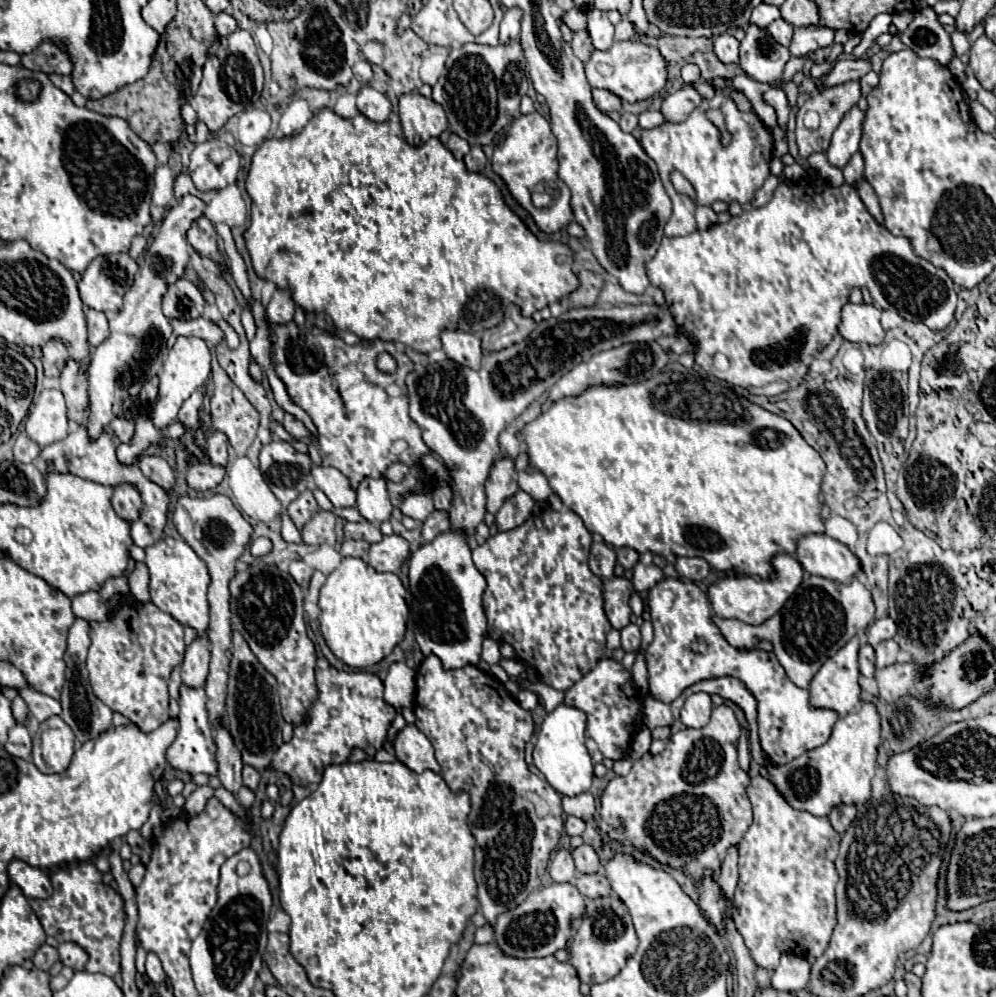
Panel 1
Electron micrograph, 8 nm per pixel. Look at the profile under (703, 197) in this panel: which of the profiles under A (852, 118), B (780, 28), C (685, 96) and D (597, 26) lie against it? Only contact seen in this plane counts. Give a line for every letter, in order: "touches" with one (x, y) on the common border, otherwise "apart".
A: apart
B: apart
C: touches (688, 116)
D: apart

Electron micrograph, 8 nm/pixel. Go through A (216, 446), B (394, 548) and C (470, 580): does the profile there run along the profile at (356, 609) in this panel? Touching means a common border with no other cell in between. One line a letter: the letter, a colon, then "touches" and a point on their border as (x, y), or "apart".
A: apart
B: touches (378, 570)
C: touches (409, 608)

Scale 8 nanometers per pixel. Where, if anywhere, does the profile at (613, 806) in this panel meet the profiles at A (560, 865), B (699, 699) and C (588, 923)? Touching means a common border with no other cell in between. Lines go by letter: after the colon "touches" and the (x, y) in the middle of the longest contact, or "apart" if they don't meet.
A: apart
B: touches (706, 724)
C: apart

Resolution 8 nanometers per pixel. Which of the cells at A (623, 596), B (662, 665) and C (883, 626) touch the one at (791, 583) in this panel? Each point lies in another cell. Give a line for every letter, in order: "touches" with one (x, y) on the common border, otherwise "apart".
A: apart
B: touches (708, 601)
C: apart

